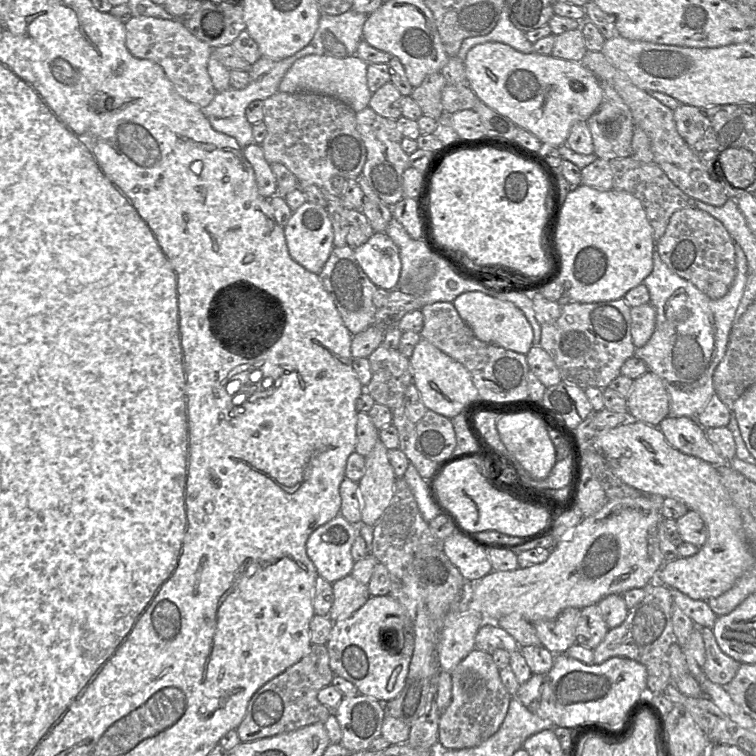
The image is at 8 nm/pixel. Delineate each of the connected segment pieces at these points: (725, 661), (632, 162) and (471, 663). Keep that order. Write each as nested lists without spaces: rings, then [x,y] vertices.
[[[711,628],[700,629],[705,648],[705,675],[713,683],[726,686],[736,675],[740,663],[720,649]]]
[[[631,156],[612,159],[609,163],[613,173],[613,188],[626,191],[640,200],[646,212],[647,219],[652,226],[655,242],[665,233],[670,217],[674,212],[684,208],[696,207],[693,198],[675,186],[656,163],[643,163]]]
[[[479,649],[472,650],[451,672],[452,699],[450,705],[440,714],[438,743],[446,749],[464,749],[479,746],[495,734],[508,712],[512,696],[503,685],[499,669],[491,654]]]

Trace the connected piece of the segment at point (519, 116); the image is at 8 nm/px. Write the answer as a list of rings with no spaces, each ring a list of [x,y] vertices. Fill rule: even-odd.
[[[486,42],[472,47],[463,62],[467,82],[480,101],[488,107],[497,111],[501,115],[509,118],[517,127],[524,128],[536,136],[542,143],[548,143],[552,146],[559,147],[566,144],[572,125],[577,121],[587,121],[587,119],[596,112],[603,101],[603,90],[598,78],[581,62],[560,59],[550,55],[541,55],[537,53],[521,53],[511,46],[500,42]]]

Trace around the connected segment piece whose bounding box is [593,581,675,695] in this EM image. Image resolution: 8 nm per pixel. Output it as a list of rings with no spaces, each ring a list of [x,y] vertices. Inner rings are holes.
[[[658,581],[648,584],[644,589],[646,595],[628,610],[623,623],[609,629],[601,643],[593,649],[594,664],[601,664],[612,657],[634,660],[647,670],[647,695],[662,694],[671,683],[668,651],[675,642],[671,618],[673,597],[671,589]]]

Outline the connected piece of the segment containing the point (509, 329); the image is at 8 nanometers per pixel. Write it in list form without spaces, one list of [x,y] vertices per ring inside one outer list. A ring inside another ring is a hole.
[[[480,291],[464,292],[452,302],[462,320],[481,341],[526,355],[533,346],[533,329],[525,314],[512,302]]]

